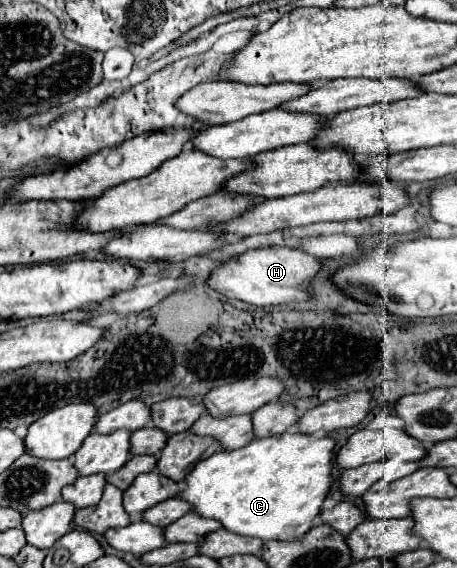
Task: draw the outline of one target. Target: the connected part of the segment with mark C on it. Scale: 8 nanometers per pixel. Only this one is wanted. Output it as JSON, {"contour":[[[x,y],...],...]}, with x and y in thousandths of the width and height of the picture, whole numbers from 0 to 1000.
{"contour":[[[619,761],[611,768],[593,768],[593,771],[567,771],[567,775],[549,775],[540,785],[527,785],[519,792],[484,792],[466,803],[457,803],[453,810],[435,813],[405,842],[409,856],[400,863],[392,863],[387,877],[400,880],[400,884],[414,884],[418,887],[418,901],[422,905],[435,905],[444,912],[466,912],[475,919],[484,919],[484,926],[510,940],[523,940],[523,944],[549,944],[549,947],[571,947],[575,954],[584,951],[654,951],[663,947],[663,940],[685,926],[685,915],[698,908],[698,894],[720,866],[720,856],[724,856],[724,810],[729,810],[729,789],[733,789],[733,775],[720,771],[720,768],[702,768],[702,771],[685,771],[685,768],[672,768],[672,764],[650,764],[650,761]]]}

